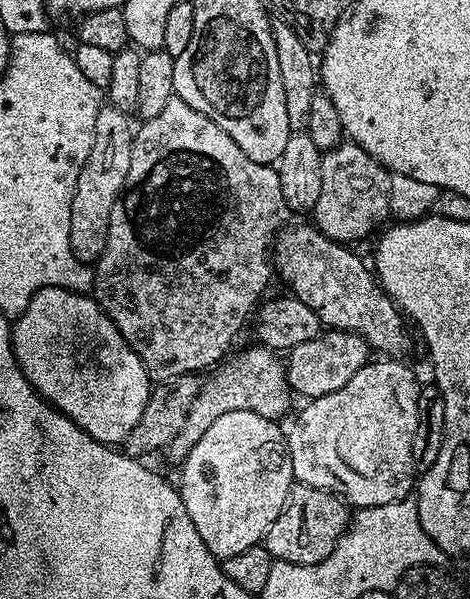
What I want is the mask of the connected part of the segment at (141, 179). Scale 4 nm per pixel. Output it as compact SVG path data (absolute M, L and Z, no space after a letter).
M173 96L158 116L143 119L139 124L141 126L137 125L132 135L130 172L126 172L126 184L110 212L106 248L94 263L91 293L106 317L116 325L118 332L122 332L126 344L130 344L138 360L142 360L149 379L157 383L174 380L174 376L196 374L207 366L215 367L225 357L223 354L231 348L236 333L243 328L244 321L248 318L248 313L250 318L258 303L265 297L263 294L268 281L274 278L274 258L270 251L273 249L276 235L285 229L290 211L286 204L286 196L282 196L279 169L275 165L267 166L250 160L250 156L246 156L246 152L242 152L242 148L234 144L231 136L222 132L218 124L214 124L214 120L202 116L202 112L190 108L190 104L186 104L180 98Z

